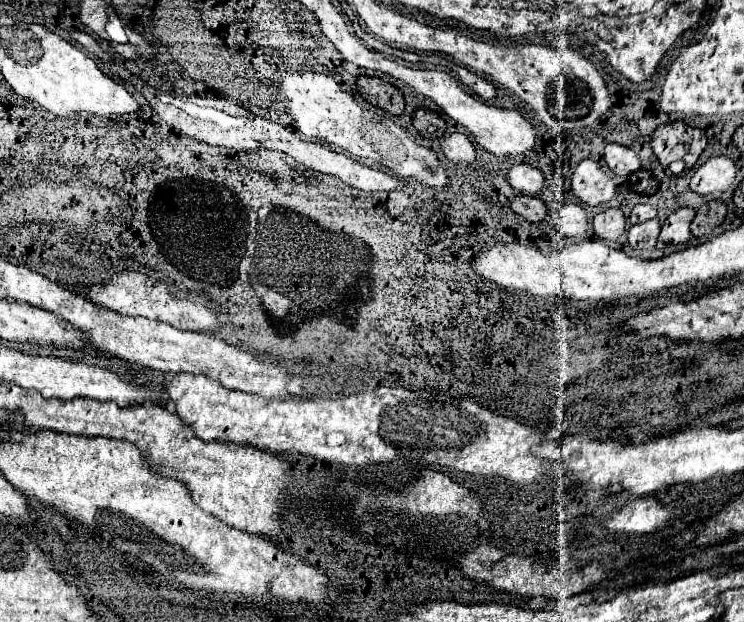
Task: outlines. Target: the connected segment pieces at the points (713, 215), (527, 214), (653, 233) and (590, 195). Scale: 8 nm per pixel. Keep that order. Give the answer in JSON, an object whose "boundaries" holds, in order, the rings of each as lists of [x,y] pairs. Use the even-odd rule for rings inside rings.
{"boundaries":[[[[709,201],[703,207],[695,211],[695,219],[691,221],[691,235],[693,237],[703,237],[711,233],[715,227],[723,223],[727,215],[727,207],[723,201]]],[[[517,195],[517,197],[513,197],[511,209],[513,209],[517,215],[525,217],[527,221],[531,221],[531,223],[539,223],[539,221],[543,221],[545,215],[547,215],[545,203],[543,203],[541,199],[529,197],[529,195]]],[[[649,219],[645,223],[637,223],[627,231],[629,245],[639,247],[639,249],[649,249],[655,245],[659,231],[661,231],[659,219]]],[[[591,159],[581,161],[571,177],[571,191],[587,205],[607,203],[615,195],[613,179]]]]}

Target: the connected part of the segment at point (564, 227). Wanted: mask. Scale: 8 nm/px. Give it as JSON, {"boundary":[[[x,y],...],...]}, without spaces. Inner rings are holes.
{"boundary":[[[567,203],[557,211],[549,211],[547,221],[553,227],[557,227],[565,237],[583,237],[589,227],[585,209],[581,205],[573,205],[573,203]]]}

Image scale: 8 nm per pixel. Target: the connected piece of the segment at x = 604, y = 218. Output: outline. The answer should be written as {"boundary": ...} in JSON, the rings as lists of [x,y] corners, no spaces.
{"boundary":[[[617,207],[603,209],[593,217],[593,231],[601,239],[617,239],[625,231],[625,215]]]}

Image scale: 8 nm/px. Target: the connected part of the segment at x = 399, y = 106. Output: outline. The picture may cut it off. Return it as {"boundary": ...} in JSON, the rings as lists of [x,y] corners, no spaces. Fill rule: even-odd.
{"boundary":[[[359,77],[357,89],[365,101],[385,109],[387,113],[393,113],[393,115],[403,113],[403,107],[405,107],[403,93],[395,85],[383,81],[379,77]]]}

